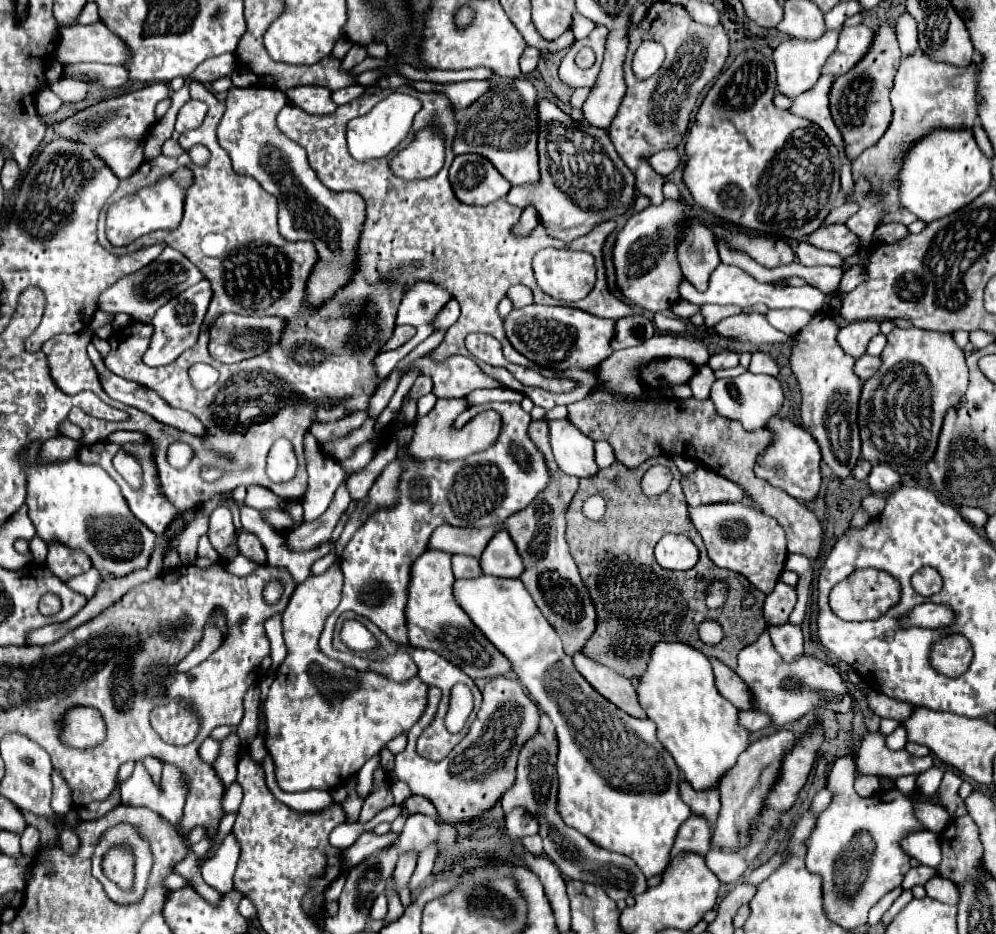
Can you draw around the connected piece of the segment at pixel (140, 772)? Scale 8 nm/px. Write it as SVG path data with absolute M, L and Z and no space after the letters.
M142 761L135 764L134 771L130 778L121 783L120 787L121 799L123 805L131 805L131 807L147 807L155 813L159 813L161 817L165 817L173 827L179 825L179 821L183 819L183 808L187 795L187 782L185 777L174 765L164 764L161 779L158 783L153 781Z

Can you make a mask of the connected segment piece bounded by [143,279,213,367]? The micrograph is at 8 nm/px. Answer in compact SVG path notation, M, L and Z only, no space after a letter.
M207 279L199 281L197 285L189 287L187 291L183 291L179 297L171 299L167 305L163 305L155 317L153 317L153 327L155 333L151 337L151 345L143 357L143 361L151 367L159 367L159 365L169 365L171 361L175 361L175 357L179 357L183 351L187 351L191 345L195 345L197 335L199 335L199 327L203 323L207 305L211 301L211 285Z

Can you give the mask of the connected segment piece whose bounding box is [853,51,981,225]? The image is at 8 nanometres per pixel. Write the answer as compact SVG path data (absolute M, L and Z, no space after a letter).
M921 51L911 57L903 57L899 71L895 75L895 85L891 89L891 103L893 103L893 119L887 133L875 143L871 149L865 149L853 161L853 179L867 177L871 181L871 195L883 197L885 215L879 225L885 223L903 223L909 225L917 217L905 209L899 209L899 169L903 169L903 157L907 157L907 149L911 149L913 141L931 133L931 129L939 127L965 127L971 129L973 123L979 119L979 83L975 75L975 65L965 69L933 63Z

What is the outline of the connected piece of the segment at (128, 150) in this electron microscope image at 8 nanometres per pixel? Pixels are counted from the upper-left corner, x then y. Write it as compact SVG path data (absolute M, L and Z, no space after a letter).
M113 139L105 145L95 147L93 153L97 157L103 157L103 161L115 173L117 179L127 179L143 163L143 141L137 143L127 139Z

